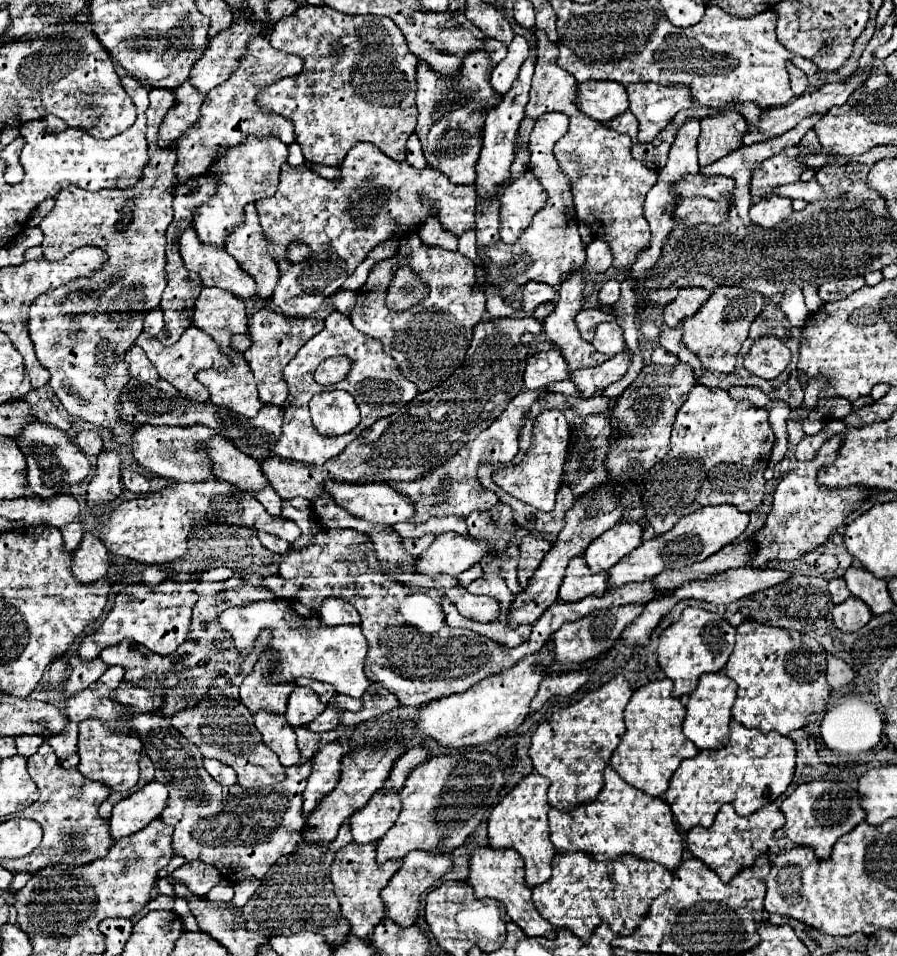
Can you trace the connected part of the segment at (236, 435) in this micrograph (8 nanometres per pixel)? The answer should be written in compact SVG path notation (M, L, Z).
M133 345L133 349L129 349L123 359L129 365L129 381L127 381L125 391L121 393L121 401L119 401L121 421L133 423L133 425L143 425L143 423L151 423L151 425L193 425L193 423L201 423L201 425L207 425L209 429L213 429L217 435L233 441L237 445L237 449L241 449L245 455L249 455L257 461L263 461L265 457L271 455L271 447L275 445L275 441L281 433L279 429L283 425L281 407L263 405L261 411L257 413L257 417L253 417L253 419L237 417L237 413L225 413L225 409L217 409L217 405L213 405L211 401L191 403L191 401L181 399L177 389L173 385L169 385L165 379L159 377L155 365L147 359L147 355L141 347Z

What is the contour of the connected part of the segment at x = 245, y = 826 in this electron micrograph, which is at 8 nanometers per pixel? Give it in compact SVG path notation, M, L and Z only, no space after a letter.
M133 715L129 723L133 725L133 733L143 739L151 759L157 757L155 779L169 789L167 805L159 819L175 829L175 855L213 865L223 871L225 879L237 883L243 879L263 879L279 857L297 851L299 833L305 825L301 805L311 761L289 767L281 783L265 789L243 789L241 785L223 787L205 771L199 749L173 729L169 717Z

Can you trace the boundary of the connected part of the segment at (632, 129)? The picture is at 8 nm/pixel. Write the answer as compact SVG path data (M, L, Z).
M631 111L621 113L617 117L613 117L611 121L605 121L605 127L619 131L619 133L627 133L633 141L637 141L637 129L639 129L639 121L633 117Z

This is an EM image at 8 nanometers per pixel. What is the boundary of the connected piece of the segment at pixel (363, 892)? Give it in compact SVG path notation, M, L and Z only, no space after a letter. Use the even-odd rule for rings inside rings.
M349 843L341 851L337 851L333 867L331 867L331 881L335 885L335 895L341 903L343 917L351 923L351 933L355 937L367 939L375 925L385 917L385 903L381 899L381 889L389 883L389 879L399 871L399 861L387 861L379 865L375 861L375 843L357 845Z

